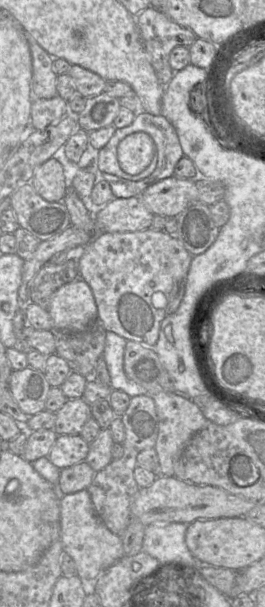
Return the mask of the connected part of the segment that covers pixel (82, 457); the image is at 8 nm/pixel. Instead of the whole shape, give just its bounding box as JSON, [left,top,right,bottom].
[48,435,90,469]

